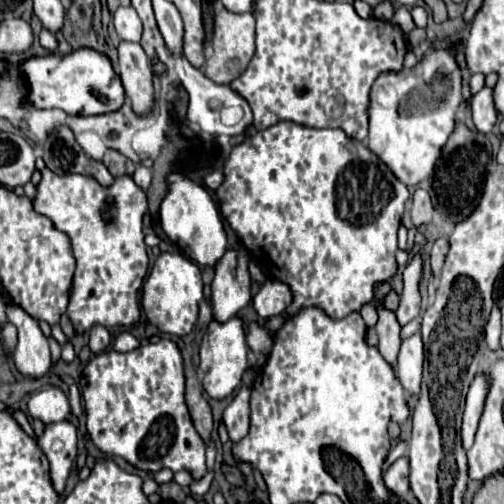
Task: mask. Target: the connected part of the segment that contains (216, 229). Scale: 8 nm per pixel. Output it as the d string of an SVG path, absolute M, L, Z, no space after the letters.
M182 174L168 176L168 194L160 204L160 226L166 236L180 246L180 250L198 266L216 266L226 254L226 232L220 212L208 190Z

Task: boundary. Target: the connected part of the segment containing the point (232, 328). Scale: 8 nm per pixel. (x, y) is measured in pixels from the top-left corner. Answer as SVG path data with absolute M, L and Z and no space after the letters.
M230 318L224 324L210 322L208 332L206 332L206 336L202 340L202 346L200 346L200 370L204 372L202 386L204 386L204 390L210 398L224 400L224 398L232 396L232 392L240 386L242 376L248 368L246 352L248 352L246 332L244 332L244 326L242 326L240 318Z

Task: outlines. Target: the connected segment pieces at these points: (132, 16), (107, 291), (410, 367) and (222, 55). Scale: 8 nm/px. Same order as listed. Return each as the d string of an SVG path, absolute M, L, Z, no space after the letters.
M120 6L114 14L114 26L116 32L122 40L128 42L140 42L142 38L142 20L136 14L136 10L132 6Z
M46 168L36 186L34 210L48 216L58 230L70 236L78 266L66 314L76 334L88 332L94 324L106 328L134 326L140 320L138 288L142 288L148 272L148 252L142 232L142 220L148 212L146 190L130 176L118 176L110 186L100 186L90 176L58 176Z
M416 332L410 338L402 340L402 348L398 354L398 380L408 394L416 396L420 392L422 364L424 364L422 334Z
M222 8L216 14L214 36L212 36L212 54L208 50L206 64L202 68L204 74L218 84L230 84L246 70L246 64L250 62L252 56L254 56L254 16L252 16L252 12L232 14L226 8Z

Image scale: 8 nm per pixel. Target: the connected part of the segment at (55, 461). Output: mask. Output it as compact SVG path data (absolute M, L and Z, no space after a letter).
M68 420L58 424L46 424L38 446L50 460L50 474L54 490L64 494L66 482L78 456L78 432Z

